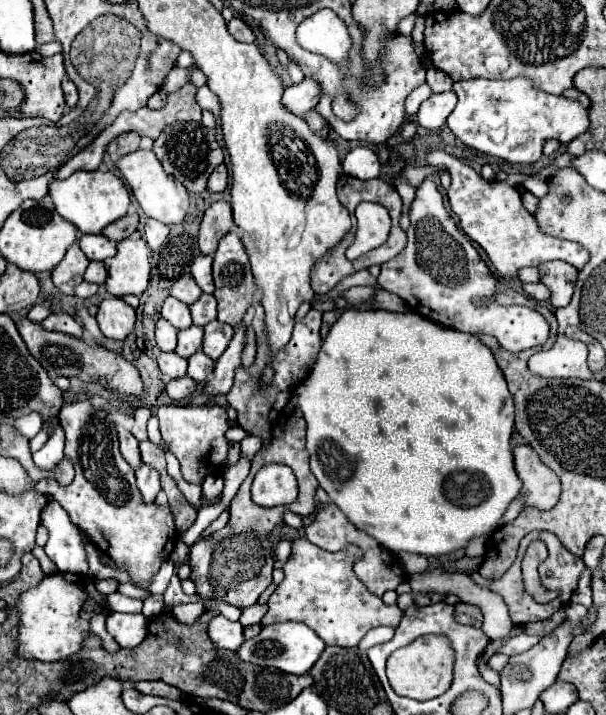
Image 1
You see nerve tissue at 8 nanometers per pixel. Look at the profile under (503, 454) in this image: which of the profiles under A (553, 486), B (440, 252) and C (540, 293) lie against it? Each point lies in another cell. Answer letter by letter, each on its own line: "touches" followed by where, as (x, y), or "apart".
A: touches (516, 470)
B: touches (441, 323)
C: apart

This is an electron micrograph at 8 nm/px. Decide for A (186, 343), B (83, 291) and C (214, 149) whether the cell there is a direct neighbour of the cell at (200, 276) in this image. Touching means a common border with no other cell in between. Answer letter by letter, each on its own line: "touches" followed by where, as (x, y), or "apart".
A: apart
B: apart
C: apart

